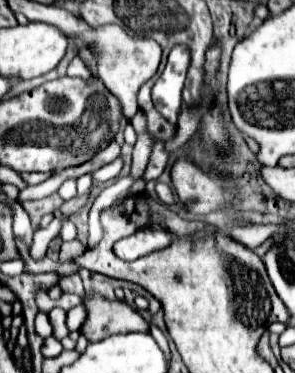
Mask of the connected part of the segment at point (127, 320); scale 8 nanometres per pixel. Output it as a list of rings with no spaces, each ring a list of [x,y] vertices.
[[[101,294],[83,296],[83,306],[87,310],[87,318],[81,326],[81,334],[95,342],[103,336],[111,336],[115,332],[145,332],[149,334],[149,322],[127,302],[107,300]]]

